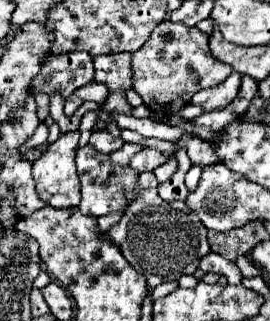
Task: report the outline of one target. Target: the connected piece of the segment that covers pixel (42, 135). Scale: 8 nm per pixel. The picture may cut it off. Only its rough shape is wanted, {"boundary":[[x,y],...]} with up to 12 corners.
{"boundary":[[47,125],[35,129],[35,135],[21,147],[37,147],[47,141]]}

